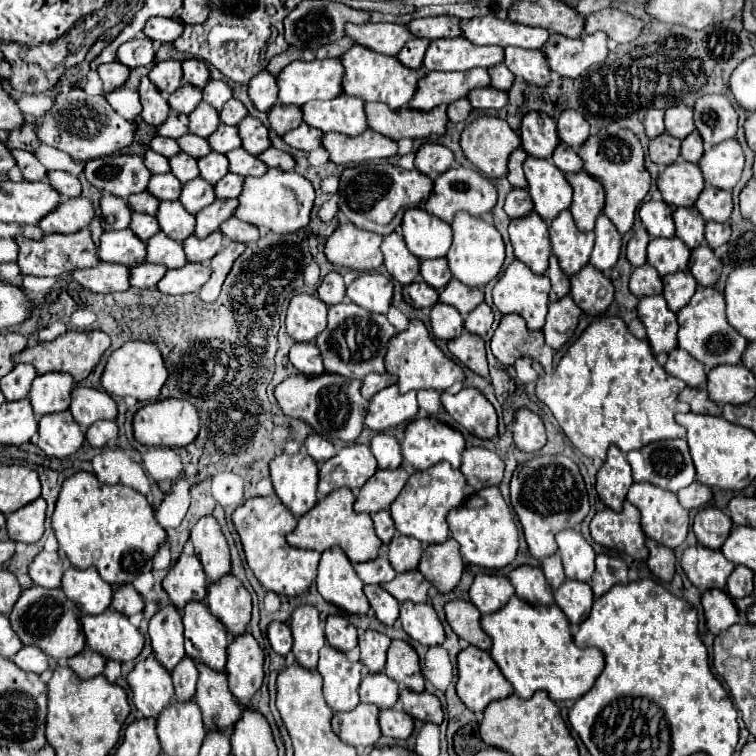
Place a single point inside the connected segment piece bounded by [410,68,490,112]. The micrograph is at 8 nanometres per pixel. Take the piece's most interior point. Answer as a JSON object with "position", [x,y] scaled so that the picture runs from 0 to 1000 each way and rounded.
{"position":[578,116]}

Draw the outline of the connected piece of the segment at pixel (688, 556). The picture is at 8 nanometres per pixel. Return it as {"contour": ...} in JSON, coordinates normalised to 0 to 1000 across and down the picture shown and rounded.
{"contour":[[[926,720],[907,725],[899,746],[910,767],[929,783],[937,778],[958,778],[971,754],[971,746],[963,743],[952,728],[939,728]]]}

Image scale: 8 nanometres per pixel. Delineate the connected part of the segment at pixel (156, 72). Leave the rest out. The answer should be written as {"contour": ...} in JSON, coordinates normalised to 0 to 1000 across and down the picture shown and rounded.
{"contour":[[[220,79],[220,82],[209,82],[204,85],[204,90],[198,93],[196,103],[206,111],[206,116],[217,124],[225,127],[230,119],[235,119],[235,114],[241,111],[241,82],[235,79]]]}

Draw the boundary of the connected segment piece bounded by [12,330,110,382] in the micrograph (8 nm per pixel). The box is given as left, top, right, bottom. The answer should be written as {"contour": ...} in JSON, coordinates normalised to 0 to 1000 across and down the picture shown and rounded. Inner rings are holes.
{"contour":[[[93,437],[87,442],[79,442],[69,452],[50,452],[42,460],[32,460],[29,466],[19,468],[16,476],[21,481],[24,479],[42,481],[53,497],[61,492],[85,492],[85,495],[93,495],[98,500],[98,505],[106,505],[124,489],[124,484],[130,481],[135,468],[143,463],[143,458],[146,458],[146,447],[132,437],[116,437],[116,439]]]}

